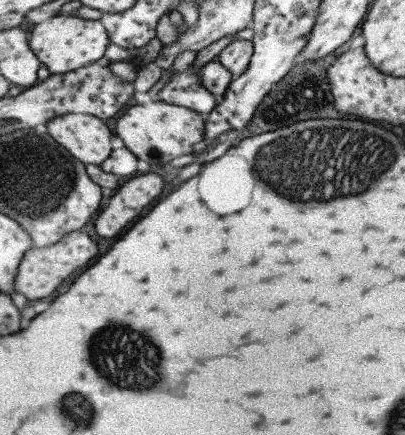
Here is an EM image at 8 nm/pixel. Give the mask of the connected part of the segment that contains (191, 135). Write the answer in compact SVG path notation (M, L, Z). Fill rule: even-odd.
M136 92L134 98L137 104L126 107L126 111L116 117L114 133L138 159L158 165L162 161L190 153L190 147L202 139L202 117L198 113L153 101L147 92Z

